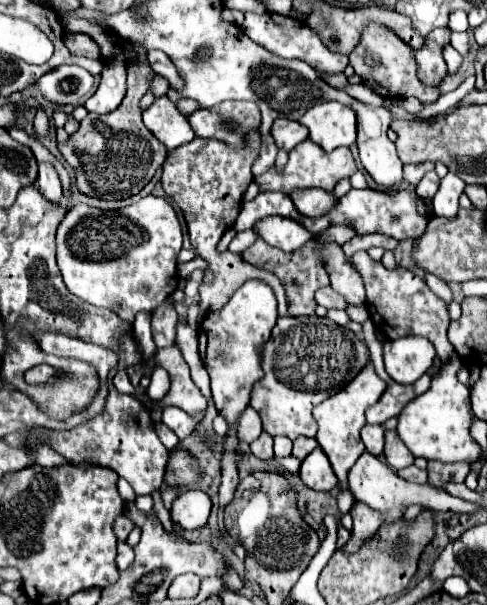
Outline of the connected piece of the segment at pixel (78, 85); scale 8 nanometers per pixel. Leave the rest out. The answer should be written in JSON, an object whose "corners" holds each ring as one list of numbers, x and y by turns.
{"corners":[[58,66,44,74,36,84,44,100,54,104,78,104,78,100,90,92,92,74,80,66]]}

